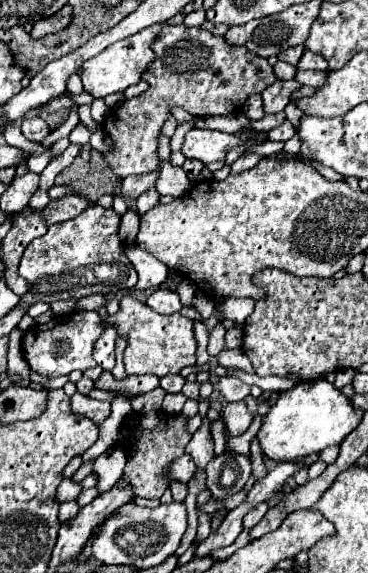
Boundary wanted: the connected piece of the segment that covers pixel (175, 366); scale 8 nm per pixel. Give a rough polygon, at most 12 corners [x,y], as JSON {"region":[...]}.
{"region":[[133,295],[103,325],[127,341],[127,375],[195,365],[193,321]]}

